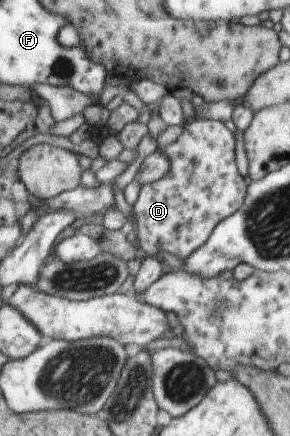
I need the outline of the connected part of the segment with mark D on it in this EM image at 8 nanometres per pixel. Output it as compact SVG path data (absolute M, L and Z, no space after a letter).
M205 118L183 124L183 127L184 130L175 143L157 149L170 159L169 173L156 182L143 185L132 205L130 219L134 221L137 230L135 249L143 256L161 257L163 253L168 253L184 260L208 240L220 221L233 215L244 203L248 185L235 164L233 132L222 121Z

